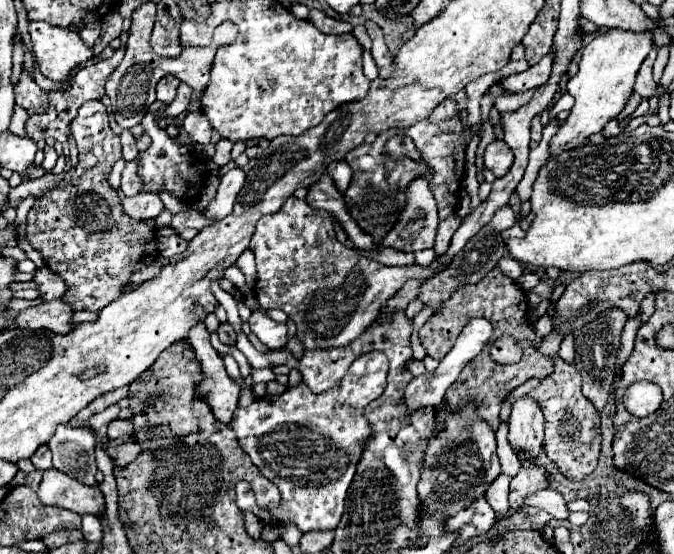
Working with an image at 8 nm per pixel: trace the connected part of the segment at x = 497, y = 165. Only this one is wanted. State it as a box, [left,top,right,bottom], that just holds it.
[485,139,513,177]

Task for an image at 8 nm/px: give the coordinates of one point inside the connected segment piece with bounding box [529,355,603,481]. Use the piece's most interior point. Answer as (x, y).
(573, 439)

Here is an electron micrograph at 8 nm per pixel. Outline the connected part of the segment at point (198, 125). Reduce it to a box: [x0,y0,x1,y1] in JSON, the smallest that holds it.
[183,111,211,143]

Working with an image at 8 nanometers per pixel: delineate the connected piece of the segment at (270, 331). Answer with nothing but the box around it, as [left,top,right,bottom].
[249,311,287,349]

